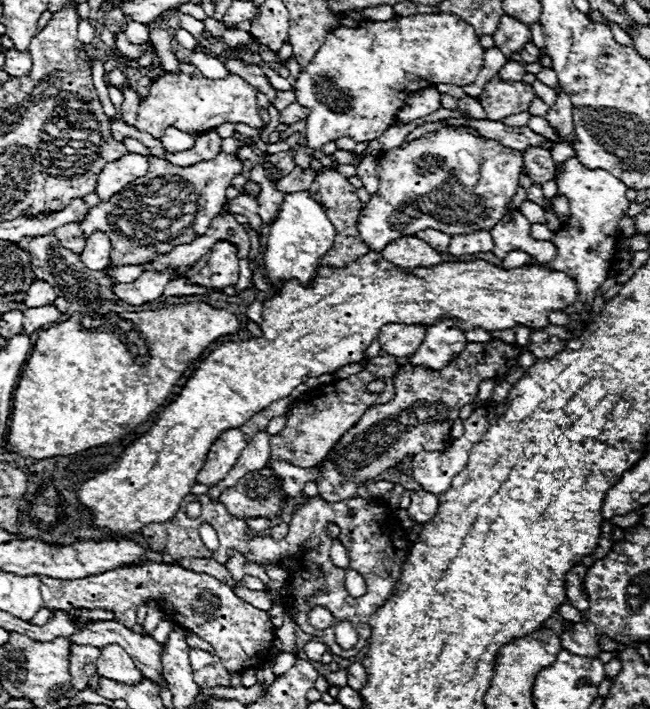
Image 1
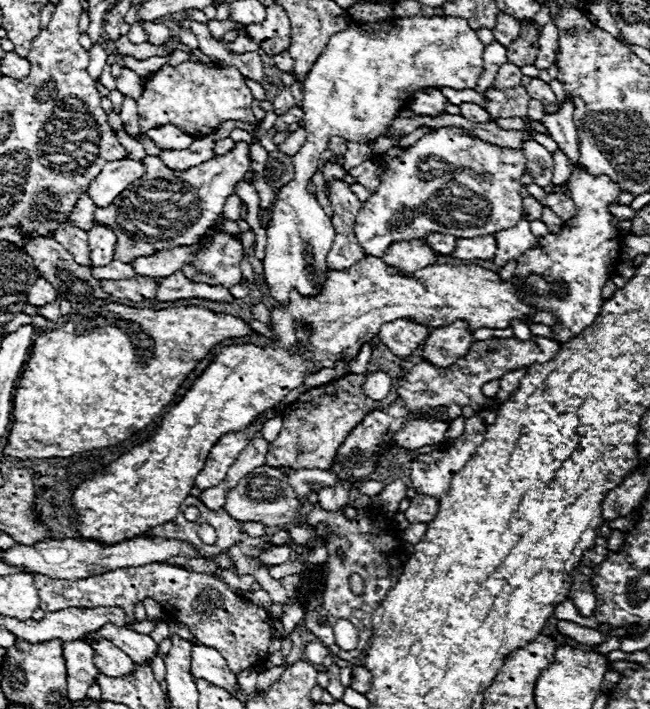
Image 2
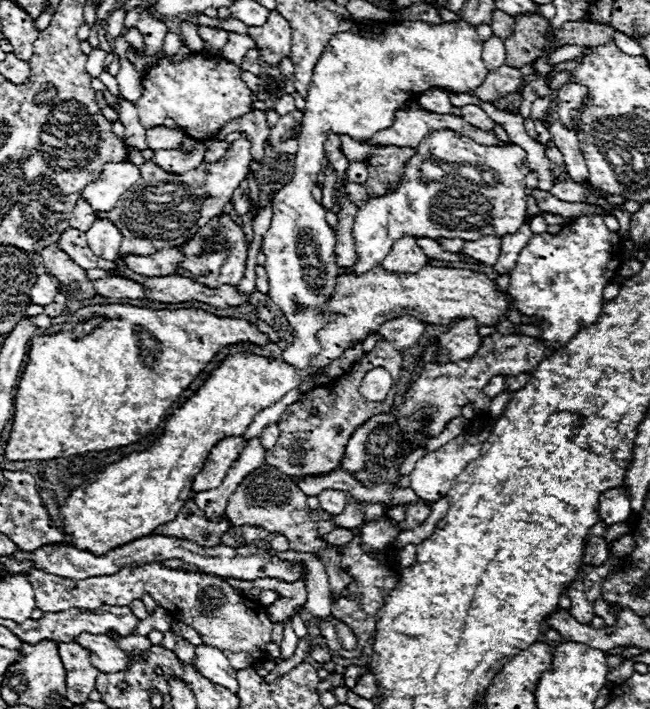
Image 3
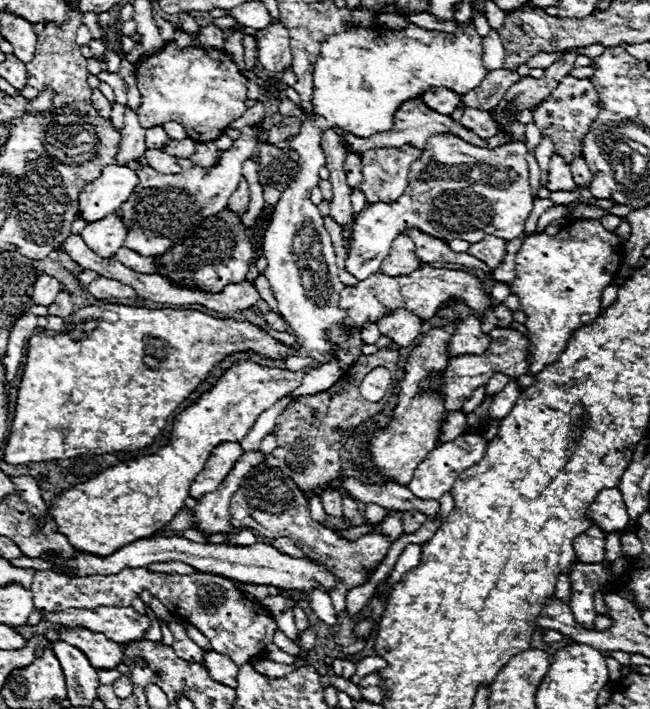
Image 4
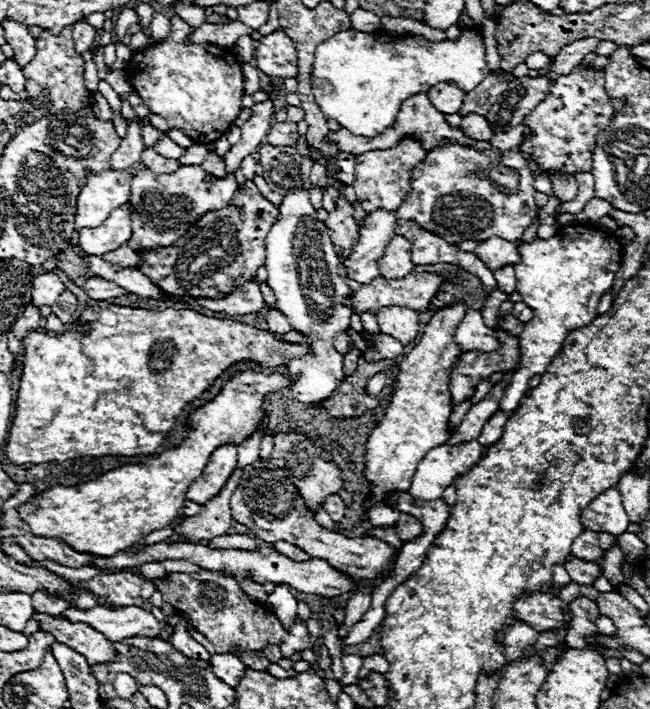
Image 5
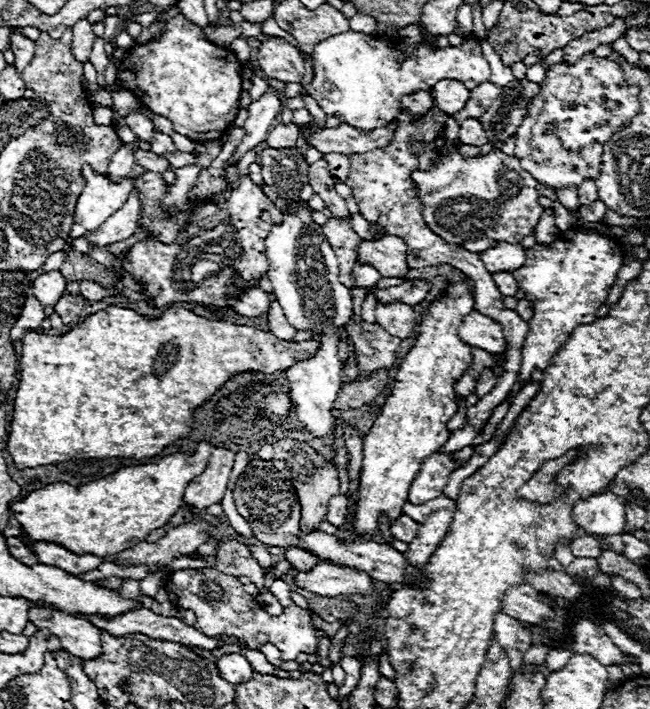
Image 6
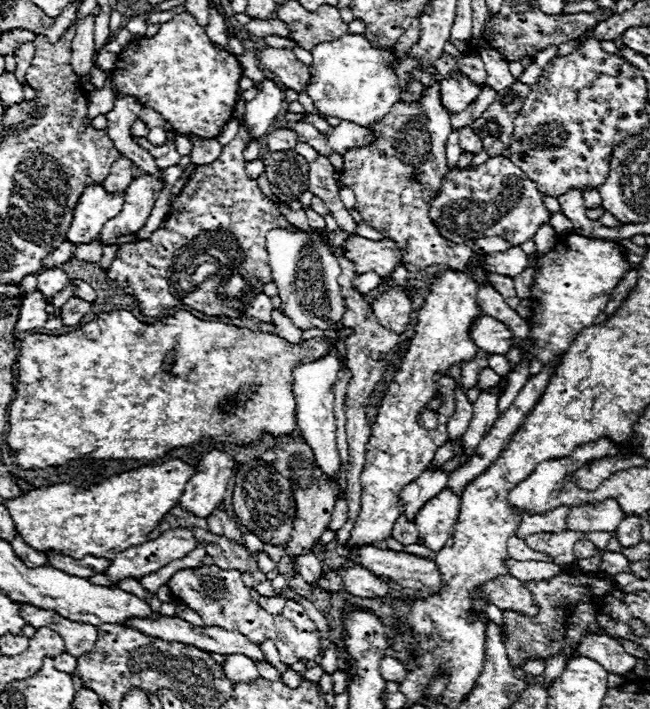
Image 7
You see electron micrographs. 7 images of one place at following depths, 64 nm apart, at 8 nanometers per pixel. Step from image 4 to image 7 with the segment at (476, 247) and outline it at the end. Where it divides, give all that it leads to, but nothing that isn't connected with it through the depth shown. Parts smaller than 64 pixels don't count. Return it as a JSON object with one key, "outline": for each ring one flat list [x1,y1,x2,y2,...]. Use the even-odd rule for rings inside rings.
{"outline":[[510,248,508,252,496,252,494,256,486,256,486,268,490,272,516,278,528,266,528,256,518,248]]}

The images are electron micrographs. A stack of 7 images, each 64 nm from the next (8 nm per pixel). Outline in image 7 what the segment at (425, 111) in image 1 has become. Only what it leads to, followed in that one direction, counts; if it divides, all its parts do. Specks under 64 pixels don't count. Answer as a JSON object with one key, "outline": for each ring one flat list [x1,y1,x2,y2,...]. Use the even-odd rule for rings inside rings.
{"outline":[[454,72,454,76,444,78,440,82,440,90,442,90,442,104,446,106,446,110,458,114,466,110,466,106,470,106,474,98,478,98,478,94,482,92,482,84,474,84,464,74]]}

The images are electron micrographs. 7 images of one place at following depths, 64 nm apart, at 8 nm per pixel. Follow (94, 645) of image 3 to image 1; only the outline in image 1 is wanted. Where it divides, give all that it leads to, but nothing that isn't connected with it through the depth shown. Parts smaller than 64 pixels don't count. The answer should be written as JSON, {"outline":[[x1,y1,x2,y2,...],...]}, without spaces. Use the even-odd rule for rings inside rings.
{"outline":[[108,644,108,646,100,648,96,666,98,666,100,676,116,680,116,682,136,684,142,678,140,670,132,662,132,658,118,644]]}

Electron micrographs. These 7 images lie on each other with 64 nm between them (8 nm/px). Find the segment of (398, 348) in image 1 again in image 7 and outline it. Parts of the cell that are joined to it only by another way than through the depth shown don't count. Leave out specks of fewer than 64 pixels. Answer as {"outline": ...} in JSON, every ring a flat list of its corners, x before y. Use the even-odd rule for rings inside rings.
{"outline":[[394,284,386,292,382,292,372,302,372,308,382,326,394,330,396,334,402,334,406,330,406,326,410,322,412,304,410,304,410,298,408,298,404,286]]}

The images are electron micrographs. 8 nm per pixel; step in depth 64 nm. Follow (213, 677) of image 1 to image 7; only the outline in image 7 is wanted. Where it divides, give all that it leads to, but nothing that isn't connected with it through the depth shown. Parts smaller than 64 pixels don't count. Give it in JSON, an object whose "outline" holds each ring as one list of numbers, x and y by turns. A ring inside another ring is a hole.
{"outline":[[232,654,226,656,226,662,222,664,226,670,226,676,236,682,254,682,254,678,260,678,254,662,244,654]]}

